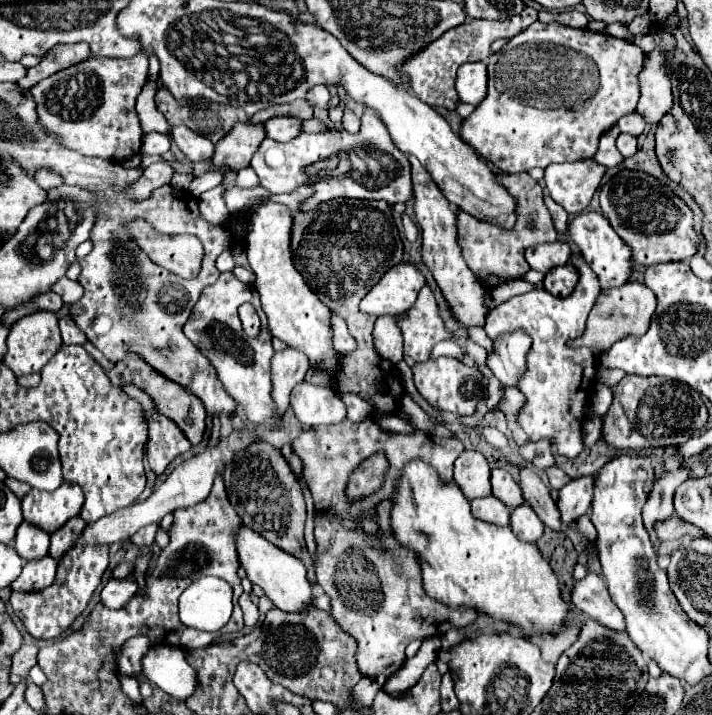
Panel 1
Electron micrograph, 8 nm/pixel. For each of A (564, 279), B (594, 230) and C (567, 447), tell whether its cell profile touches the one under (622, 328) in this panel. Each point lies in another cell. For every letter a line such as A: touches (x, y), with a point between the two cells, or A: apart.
A: apart
B: touches (617, 286)
C: touches (584, 330)

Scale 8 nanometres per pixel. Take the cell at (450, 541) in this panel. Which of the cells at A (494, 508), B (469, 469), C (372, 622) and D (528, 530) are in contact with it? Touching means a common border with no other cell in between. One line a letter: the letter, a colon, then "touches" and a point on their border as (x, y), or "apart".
A: touches (484, 520)
B: touches (461, 491)
C: touches (426, 591)
D: touches (519, 538)

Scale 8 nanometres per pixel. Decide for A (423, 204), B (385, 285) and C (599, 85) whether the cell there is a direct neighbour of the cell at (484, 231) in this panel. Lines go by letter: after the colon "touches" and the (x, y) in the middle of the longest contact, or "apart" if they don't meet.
A: touches (460, 247)
B: apart
C: touches (516, 173)

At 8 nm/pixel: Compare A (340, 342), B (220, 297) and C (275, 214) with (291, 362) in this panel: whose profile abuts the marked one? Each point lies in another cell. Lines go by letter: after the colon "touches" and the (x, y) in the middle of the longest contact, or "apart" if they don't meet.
A: apart
B: touches (272, 386)
C: touches (302, 352)

